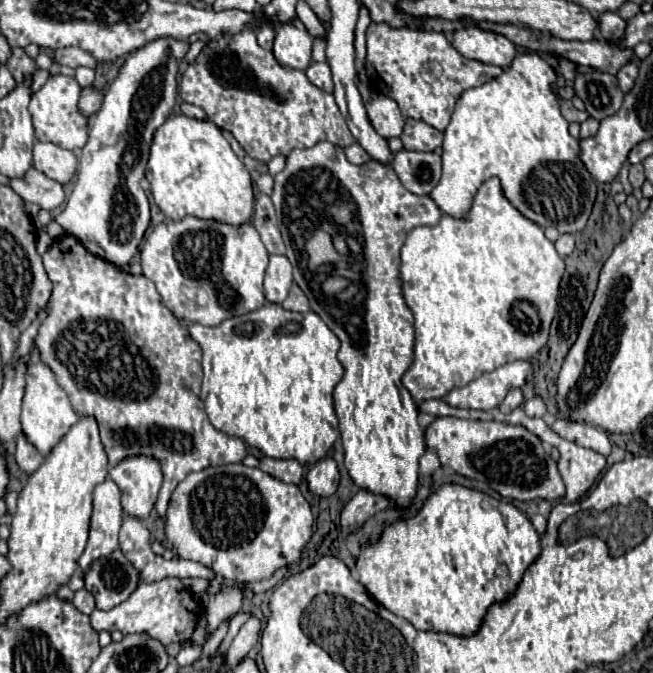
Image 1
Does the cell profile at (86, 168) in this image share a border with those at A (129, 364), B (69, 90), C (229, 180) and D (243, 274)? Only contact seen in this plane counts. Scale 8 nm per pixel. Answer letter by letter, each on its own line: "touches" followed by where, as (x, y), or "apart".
A: touches (113, 263)
B: touches (87, 136)
C: touches (151, 143)
D: touches (140, 246)

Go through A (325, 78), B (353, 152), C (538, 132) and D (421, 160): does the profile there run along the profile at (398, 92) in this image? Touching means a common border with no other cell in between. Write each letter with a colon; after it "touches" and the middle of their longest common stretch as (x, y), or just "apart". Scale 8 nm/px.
A: apart
B: apart
C: touches (466, 90)
D: apart

